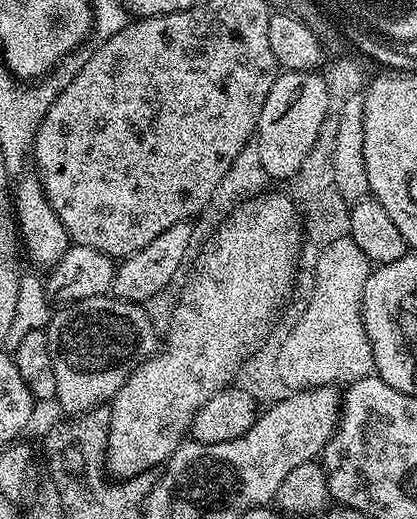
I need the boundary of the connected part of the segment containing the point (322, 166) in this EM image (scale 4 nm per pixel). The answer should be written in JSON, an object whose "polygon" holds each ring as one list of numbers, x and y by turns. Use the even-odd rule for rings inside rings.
{"polygon":[[329,119,318,129,318,138,310,149,309,156,302,161,298,173,292,176,288,193,294,204,300,208,303,219,305,244,313,251,319,250,330,241,345,238,349,229,350,205,344,195,337,189,334,181,333,153,334,141,337,140,338,123]]}

